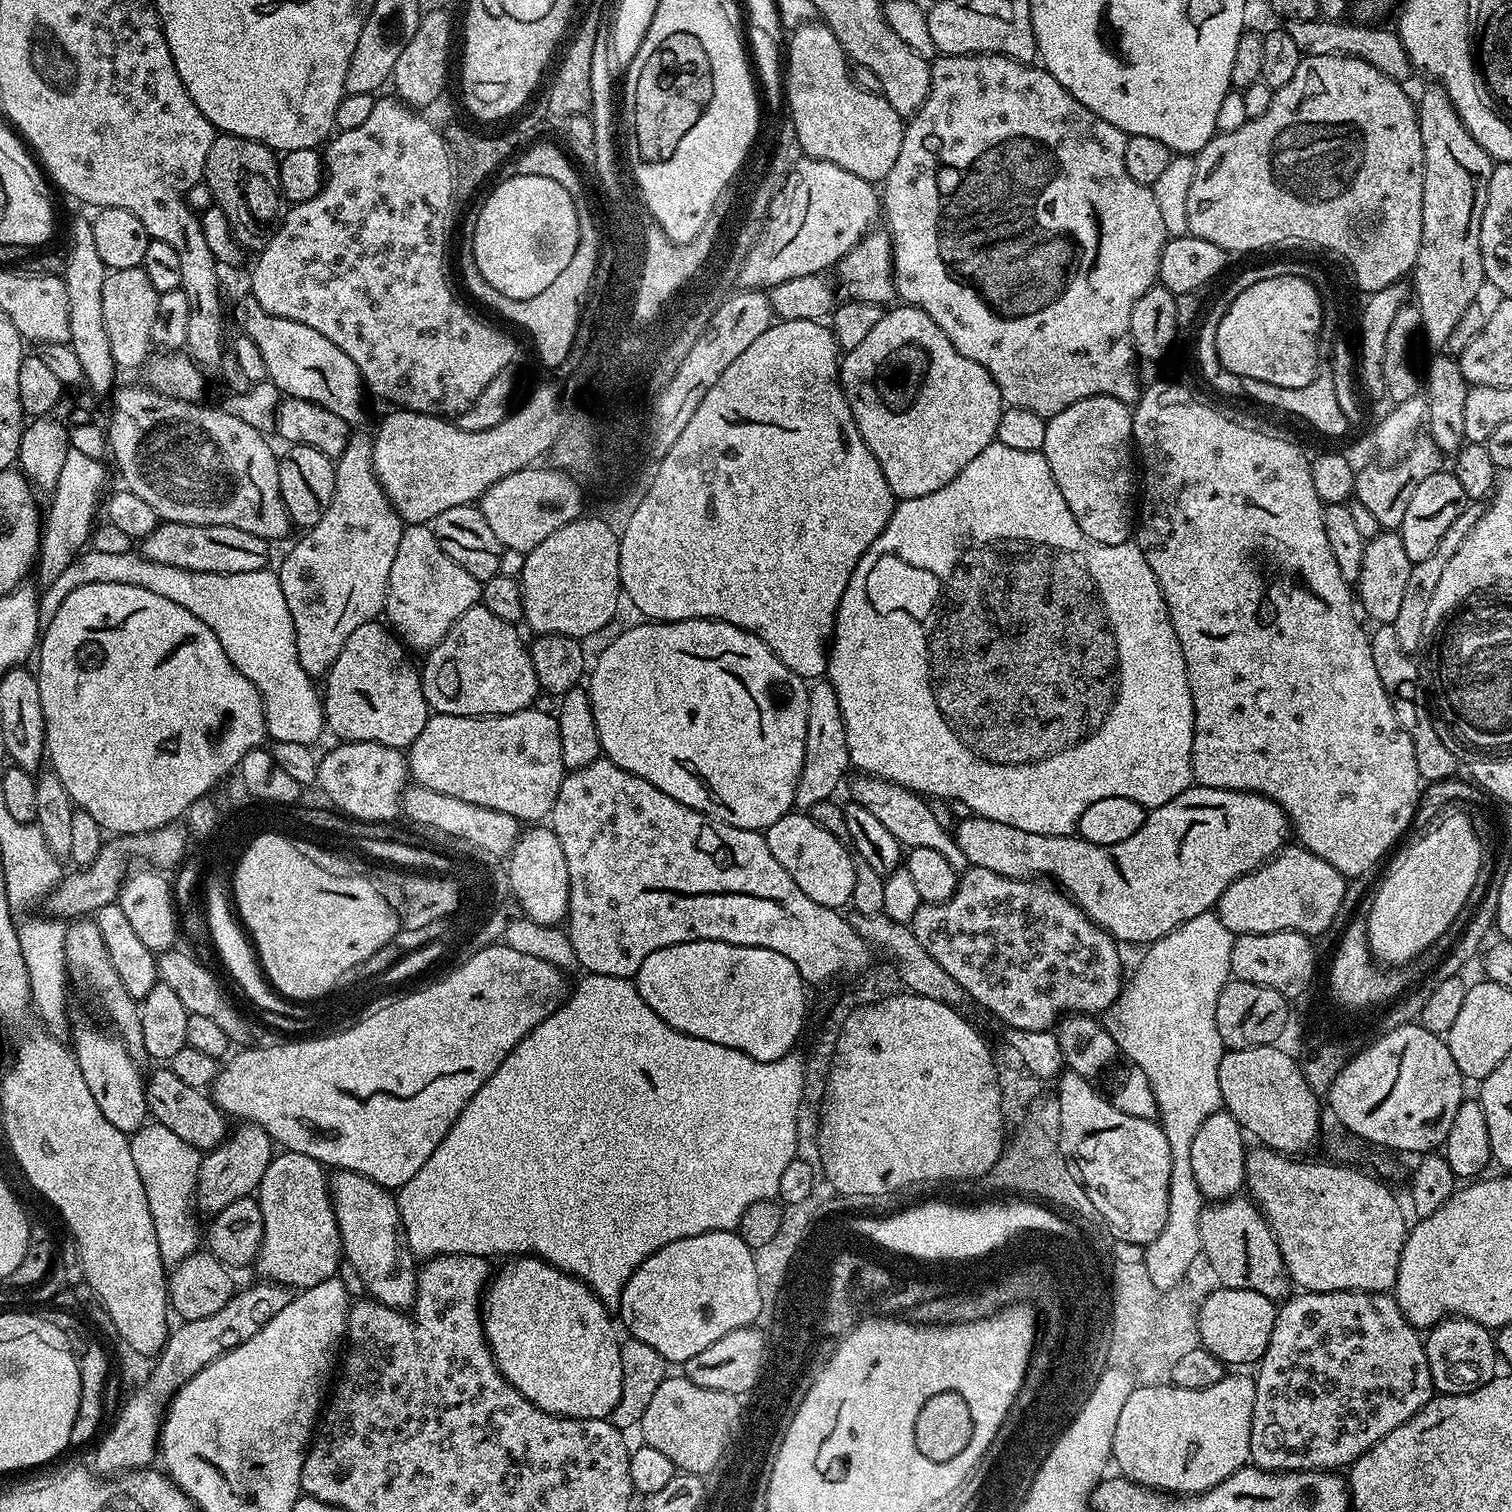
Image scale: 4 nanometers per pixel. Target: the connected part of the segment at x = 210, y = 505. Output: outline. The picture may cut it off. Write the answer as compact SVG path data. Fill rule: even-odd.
M151 387L144 388L120 388L115 389L111 397L112 408L116 413L112 416L112 421L106 424L106 437L110 447L110 456L116 459L116 468L120 471L120 476L124 479L123 487L127 491L138 494L142 502L146 502L156 511L157 517L164 522L182 522L183 524L225 524L234 526L238 530L246 530L250 534L258 534L258 538L275 542L287 534L290 529L288 511L282 502L282 494L278 486L278 466L276 465L278 456L267 444L265 433L254 430L254 426L246 426L242 418L234 418L234 414L225 412L223 407L203 408L203 403L188 403L174 397L165 396L161 392L153 390Z

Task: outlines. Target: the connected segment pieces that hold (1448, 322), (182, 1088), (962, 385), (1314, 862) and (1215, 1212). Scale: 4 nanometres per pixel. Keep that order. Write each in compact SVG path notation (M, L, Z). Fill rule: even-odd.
M1432 87L1436 88L1426 89L1420 100L1418 96L1424 147L1422 246L1410 280L1414 285L1414 300L1420 310L1422 336L1424 332L1430 343L1444 346L1466 308L1477 303L1480 287L1486 284L1480 227L1494 161L1482 146L1478 146L1478 142L1474 142L1443 87Z
M160 1066L157 1068L160 1069L152 1077L147 1077L144 1086L144 1097L148 1103L151 1119L155 1123L166 1126L166 1130L174 1130L174 1134L178 1134L178 1138L182 1138L182 1142L186 1142L197 1150L211 1150L224 1143L230 1131L230 1120L225 1113L220 1111L215 1101L205 1091L194 1086L186 1086L186 1082L182 1082L182 1078L178 1078L178 1074L174 1074L171 1067Z
M889 307L884 316L878 318L876 325L870 329L870 334L866 334L866 338L862 338L862 342L858 342L858 346L847 349L843 353L840 361L840 389L844 392L846 402L854 414L854 422L862 434L866 446L874 454L878 466L882 466L882 474L886 474L886 482L890 486L893 496L896 497L897 501L901 501L910 498L922 498L922 494L934 494L934 490L942 490L942 486L946 486L946 482L958 478L958 474L968 463L974 458L978 458L978 454L982 454L982 450L986 450L986 446L994 443L998 430L998 418L1006 405L1000 396L994 378L988 371L982 366L978 366L978 362L958 354L958 350L954 350L950 338L946 338L946 334L942 334L940 327L921 308L896 307Z
M1285 847L1271 860L1226 886L1214 909L1226 930L1233 934L1301 932L1303 936L1316 938L1335 922L1344 904L1346 877L1307 848L1295 847Z
M1229 1197L1207 1205L1199 1216L1199 1240L1201 1253L1213 1267L1221 1287L1254 1290L1273 1302L1287 1297L1290 1281L1281 1252L1259 1208L1249 1197Z

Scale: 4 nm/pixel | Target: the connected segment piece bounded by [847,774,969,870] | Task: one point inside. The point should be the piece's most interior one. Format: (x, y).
(906, 814)

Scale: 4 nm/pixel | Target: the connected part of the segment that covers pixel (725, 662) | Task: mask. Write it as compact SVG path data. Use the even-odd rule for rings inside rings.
M674 620L671 622L640 622L644 624L636 624L633 628L628 628L625 632L620 632L604 649L600 652L600 657L596 660L596 669L591 669L590 680L592 676L592 685L587 685L586 691L592 698L592 709L594 710L594 718L598 726L598 738L600 739L601 753L607 759L613 760L622 770L626 770L630 774L634 774L638 778L642 778L646 782L650 782L650 786L658 786L658 790L662 790L662 794L666 794L670 798L674 798L678 802L682 802L682 806L690 806L696 812L703 812L704 815L712 817L713 820L721 820L723 824L729 824L735 828L751 828L753 830L766 830L774 822L778 822L778 818L782 818L787 812L793 811L796 803L796 787L800 781L802 774L802 766L804 765L804 751L806 750L806 714L808 713L808 690L809 685L800 676L795 676L784 665L776 655L774 655L764 643L760 641L759 636L755 636L752 632L742 630L738 626L728 624L725 620Z

